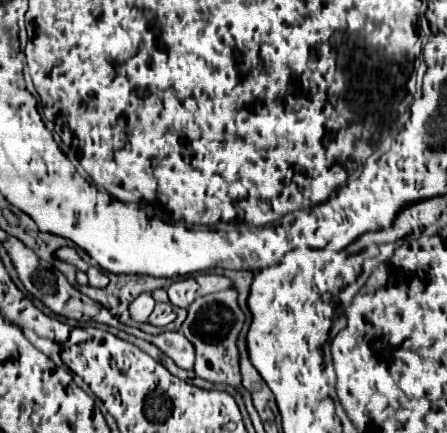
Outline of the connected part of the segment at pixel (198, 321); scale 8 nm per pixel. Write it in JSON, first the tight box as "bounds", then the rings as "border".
{"bounds":[180,290,246,390],"border":[[[222,290],[216,294],[208,294],[190,304],[188,316],[182,322],[180,332],[192,342],[192,346],[196,350],[194,372],[200,378],[204,378],[212,384],[226,384],[226,386],[234,386],[236,390],[244,390],[242,376],[240,376],[240,352],[236,346],[244,320],[246,320],[246,316],[238,306],[236,290]]]}

